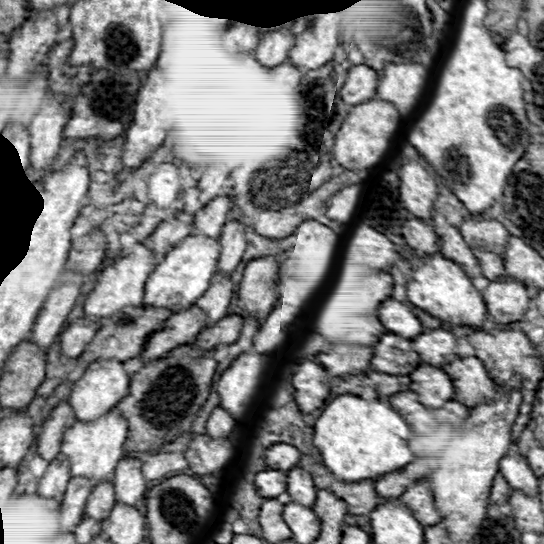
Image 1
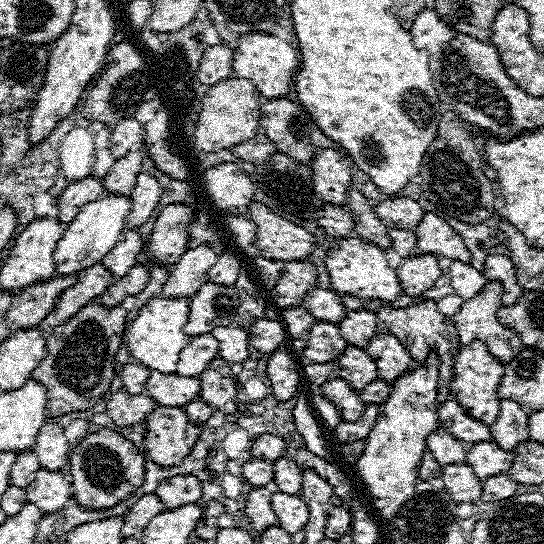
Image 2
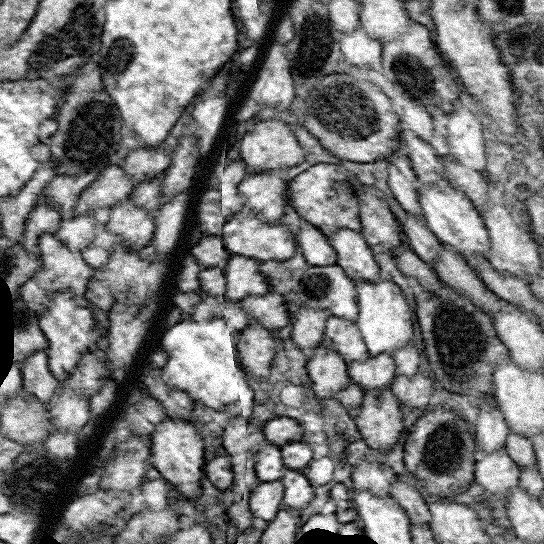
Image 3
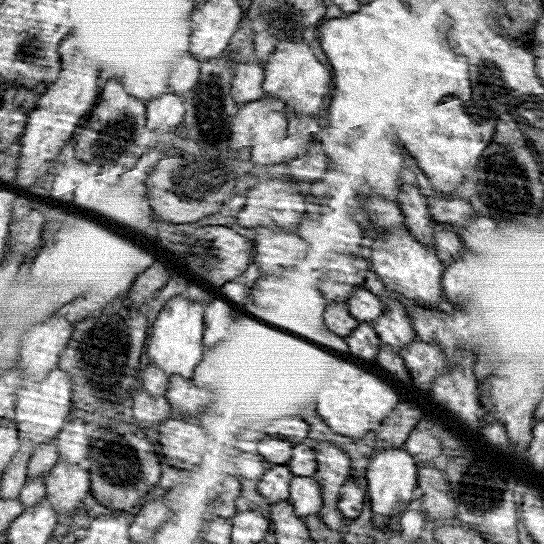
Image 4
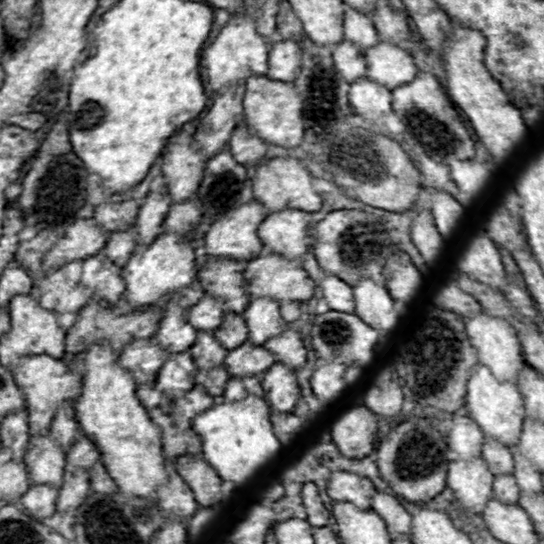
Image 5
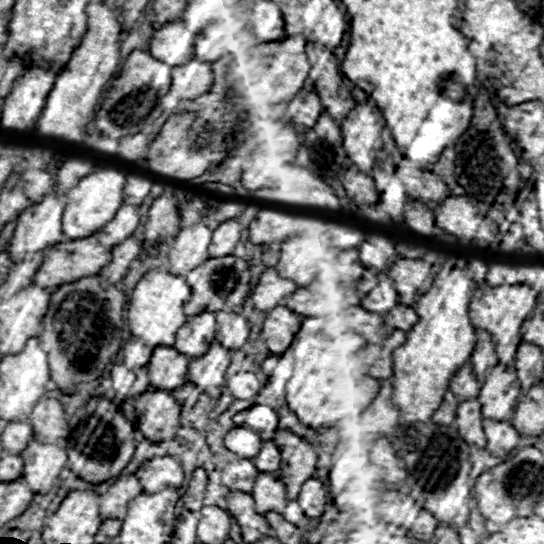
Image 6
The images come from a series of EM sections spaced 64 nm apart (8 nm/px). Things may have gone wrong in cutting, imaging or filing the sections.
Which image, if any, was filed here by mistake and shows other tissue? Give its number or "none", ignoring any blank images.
none

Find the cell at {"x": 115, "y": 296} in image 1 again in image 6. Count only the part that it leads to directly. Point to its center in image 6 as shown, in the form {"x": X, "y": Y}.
{"x": 38, "y": 228}

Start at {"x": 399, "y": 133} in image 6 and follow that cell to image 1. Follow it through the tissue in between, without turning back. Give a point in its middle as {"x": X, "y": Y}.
{"x": 458, "y": 103}

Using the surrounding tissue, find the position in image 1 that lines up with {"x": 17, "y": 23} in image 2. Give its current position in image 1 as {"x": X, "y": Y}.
{"x": 104, "y": 59}

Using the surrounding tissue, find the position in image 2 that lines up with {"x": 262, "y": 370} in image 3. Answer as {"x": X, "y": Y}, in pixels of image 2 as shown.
{"x": 279, "y": 390}

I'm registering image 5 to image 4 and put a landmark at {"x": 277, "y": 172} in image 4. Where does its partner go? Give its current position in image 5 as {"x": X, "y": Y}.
{"x": 278, "y": 155}

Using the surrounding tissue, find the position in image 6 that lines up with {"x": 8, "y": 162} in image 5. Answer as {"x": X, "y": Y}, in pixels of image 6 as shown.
{"x": 533, "y": 140}

